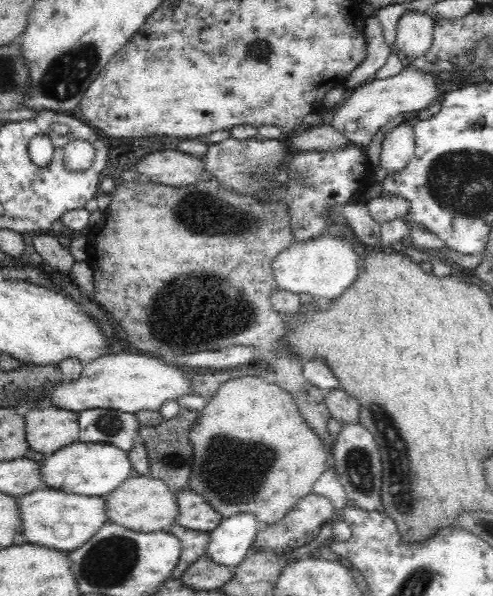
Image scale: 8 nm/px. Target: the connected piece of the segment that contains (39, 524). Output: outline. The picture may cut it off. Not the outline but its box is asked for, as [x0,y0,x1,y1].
[18,488,108,553]

